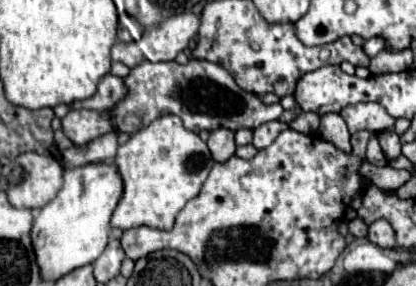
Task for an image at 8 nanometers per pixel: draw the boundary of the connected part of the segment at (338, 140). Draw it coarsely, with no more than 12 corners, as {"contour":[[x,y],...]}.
{"contour":[[339,113],[321,117],[317,135],[351,151],[349,131]]}

